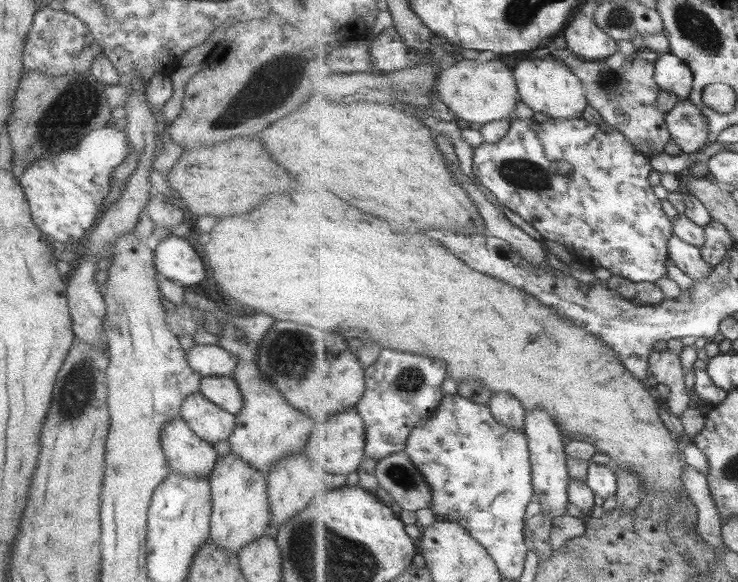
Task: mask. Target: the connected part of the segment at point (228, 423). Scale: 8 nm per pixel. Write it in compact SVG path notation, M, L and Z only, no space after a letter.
M201 393L187 394L179 416L200 439L210 443L228 438L235 426L235 415L209 402Z

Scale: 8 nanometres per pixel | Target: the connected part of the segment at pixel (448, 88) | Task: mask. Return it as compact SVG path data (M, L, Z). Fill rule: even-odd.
M462 59L439 74L437 93L454 110L463 124L475 122L484 125L514 118L517 106L521 101L517 85L514 70L503 62L479 64L477 59Z

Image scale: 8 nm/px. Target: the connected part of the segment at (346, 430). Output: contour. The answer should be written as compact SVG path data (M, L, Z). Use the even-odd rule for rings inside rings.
M351 408L351 410L345 410L343 414L331 416L331 420L325 422L325 428L323 428L323 422L316 420L305 442L303 453L316 470L323 470L325 466L325 470L331 474L345 474L355 479L361 462L366 456L366 434L367 424L363 416L359 414L357 408ZM319 432L327 432L327 434L319 434Z

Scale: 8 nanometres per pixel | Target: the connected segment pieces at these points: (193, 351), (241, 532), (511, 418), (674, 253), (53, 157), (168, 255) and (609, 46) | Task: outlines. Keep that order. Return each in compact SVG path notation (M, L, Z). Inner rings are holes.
M194 344L185 351L185 359L189 366L203 376L231 377L237 361L235 356L219 345Z
M230 451L215 460L208 478L211 496L209 542L237 554L254 538L268 533L271 510L267 500L265 474L251 468Z
M497 392L494 393L488 405L491 408L491 412L493 412L493 416L501 424L525 432L527 410L519 398L515 398L509 392Z
M673 234L669 240L669 258L674 264L693 281L707 278L714 267L703 261L703 254L699 247L681 240L677 234Z
M110 124L87 132L75 146L61 150L61 152L53 150L43 160L37 160L35 166L25 168L23 175L17 182L25 194L27 204L29 204L31 220L45 239L58 240L69 247L84 240L86 233L93 227L100 215L101 200L107 196L111 172L127 154L129 154L129 141L126 132L115 129Z
M167 235L153 244L155 271L165 278L191 286L203 280L205 266L195 253L195 244L187 237Z
M576 12L563 30L567 49L587 59L588 62L604 62L617 54L617 41L603 31L593 16Z

